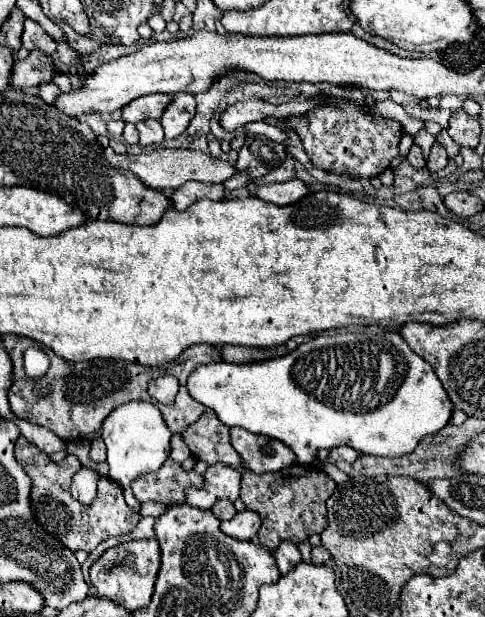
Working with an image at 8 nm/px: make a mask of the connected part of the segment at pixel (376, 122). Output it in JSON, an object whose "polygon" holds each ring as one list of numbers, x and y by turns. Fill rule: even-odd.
{"polygon":[[324,99,324,101,338,103,338,107,326,105,322,109,314,109,310,113,310,119,292,117,286,121,286,125,298,133,312,165,330,173,350,175,354,179,364,179,364,177,370,179,386,171,390,163,398,157,398,145,402,137,400,123,392,119,364,115,360,107,354,107,354,103,344,103,334,99]]}

